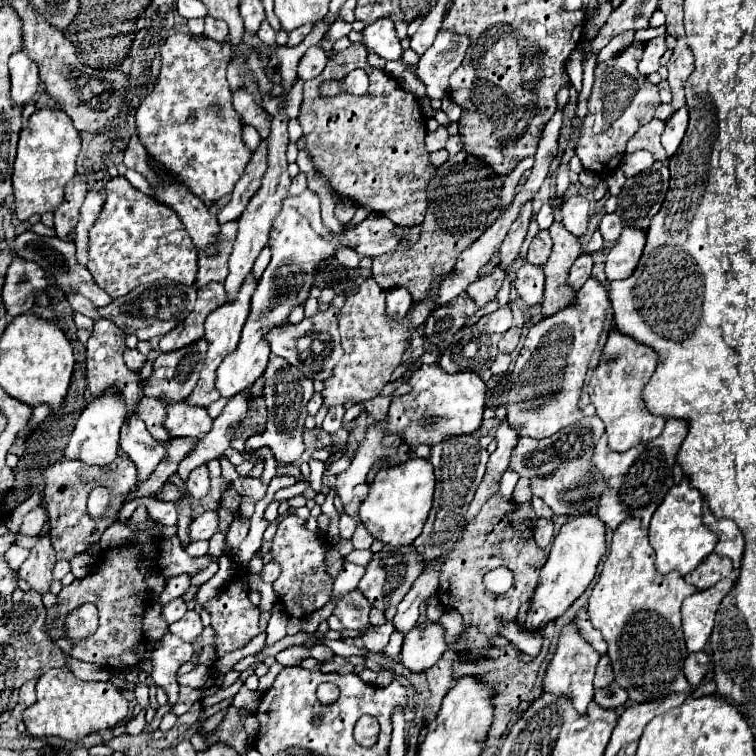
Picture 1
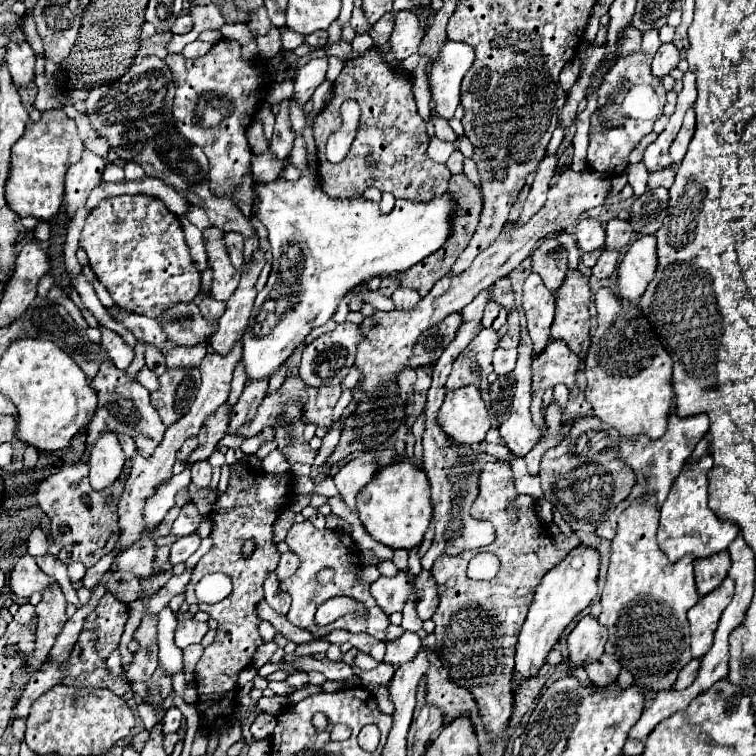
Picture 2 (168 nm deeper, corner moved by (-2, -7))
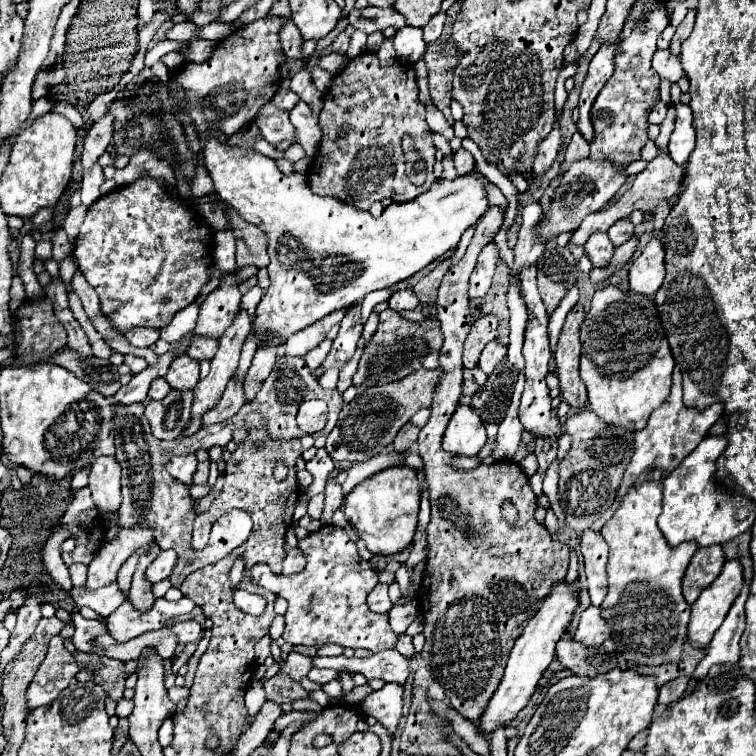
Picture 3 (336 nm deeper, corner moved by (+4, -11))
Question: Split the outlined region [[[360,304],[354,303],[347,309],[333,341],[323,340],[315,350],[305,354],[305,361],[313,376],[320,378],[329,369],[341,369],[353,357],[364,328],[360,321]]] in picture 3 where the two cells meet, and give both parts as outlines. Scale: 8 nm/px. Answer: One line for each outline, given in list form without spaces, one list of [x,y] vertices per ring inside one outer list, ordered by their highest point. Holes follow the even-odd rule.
[[[360,302],[354,303],[347,309],[345,317],[338,325],[337,337],[333,339],[323,362],[312,370],[313,376],[320,378],[329,369],[341,369],[353,357],[364,328],[360,321],[360,304]]]
[[[323,340],[321,344],[315,347],[315,350],[311,350],[305,354],[304,358],[309,369],[314,370],[315,368],[319,367],[319,364],[324,360],[324,356],[327,356],[331,345],[332,341]]]

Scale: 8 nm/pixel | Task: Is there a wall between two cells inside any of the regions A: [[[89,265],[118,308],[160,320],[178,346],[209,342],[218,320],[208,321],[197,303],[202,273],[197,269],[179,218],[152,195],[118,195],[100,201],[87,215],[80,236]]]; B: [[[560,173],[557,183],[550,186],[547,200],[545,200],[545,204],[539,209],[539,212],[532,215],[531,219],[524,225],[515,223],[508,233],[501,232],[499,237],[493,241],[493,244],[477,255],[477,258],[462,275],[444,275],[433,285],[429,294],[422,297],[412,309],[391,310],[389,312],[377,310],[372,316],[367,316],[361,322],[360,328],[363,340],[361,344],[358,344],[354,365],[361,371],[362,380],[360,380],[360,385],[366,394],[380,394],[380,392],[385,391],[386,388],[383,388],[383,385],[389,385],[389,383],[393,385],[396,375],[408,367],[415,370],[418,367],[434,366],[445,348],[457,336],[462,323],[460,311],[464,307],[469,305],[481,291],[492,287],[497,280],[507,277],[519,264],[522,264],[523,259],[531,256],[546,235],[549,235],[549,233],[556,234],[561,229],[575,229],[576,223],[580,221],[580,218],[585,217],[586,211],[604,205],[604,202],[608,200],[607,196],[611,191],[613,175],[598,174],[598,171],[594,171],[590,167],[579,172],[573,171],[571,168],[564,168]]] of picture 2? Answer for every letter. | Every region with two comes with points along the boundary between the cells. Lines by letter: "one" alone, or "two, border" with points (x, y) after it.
A: two, border (192, 302), (176, 302), (169, 306), (158, 318)
B: two, border (459, 313), (453, 312), (432, 324), (416, 339), (408, 366)

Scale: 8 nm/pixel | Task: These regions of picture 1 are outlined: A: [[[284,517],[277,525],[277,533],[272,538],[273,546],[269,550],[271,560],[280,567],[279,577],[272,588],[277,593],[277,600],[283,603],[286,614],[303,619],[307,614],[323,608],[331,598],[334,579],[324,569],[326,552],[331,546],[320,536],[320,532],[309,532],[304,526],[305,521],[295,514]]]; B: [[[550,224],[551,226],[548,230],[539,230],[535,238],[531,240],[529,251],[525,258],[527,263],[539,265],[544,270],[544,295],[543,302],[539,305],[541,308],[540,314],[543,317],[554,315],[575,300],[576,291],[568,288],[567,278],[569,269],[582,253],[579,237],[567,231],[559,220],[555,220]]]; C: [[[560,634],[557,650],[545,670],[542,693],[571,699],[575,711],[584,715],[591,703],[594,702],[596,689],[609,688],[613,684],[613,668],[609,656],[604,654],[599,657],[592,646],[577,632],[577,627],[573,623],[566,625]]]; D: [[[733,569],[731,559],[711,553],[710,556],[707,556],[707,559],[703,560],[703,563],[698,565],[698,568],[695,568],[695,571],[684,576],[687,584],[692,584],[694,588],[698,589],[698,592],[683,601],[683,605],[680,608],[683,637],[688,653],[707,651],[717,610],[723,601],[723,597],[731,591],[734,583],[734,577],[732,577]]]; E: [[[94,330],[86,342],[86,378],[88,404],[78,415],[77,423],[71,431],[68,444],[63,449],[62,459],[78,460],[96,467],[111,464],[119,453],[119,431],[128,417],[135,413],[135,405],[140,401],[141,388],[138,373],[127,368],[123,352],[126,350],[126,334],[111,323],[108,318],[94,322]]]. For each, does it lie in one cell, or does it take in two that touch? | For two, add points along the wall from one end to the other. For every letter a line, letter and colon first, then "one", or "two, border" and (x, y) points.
A: one
B: two, border (548, 230), (552, 246), (542, 266)
C: two, border (600, 657), (596, 663), (593, 675), (593, 685), (596, 688)
D: two, border (731, 577), (723, 577), (711, 587), (698, 590)
E: two, border (89, 398), (97, 395), (108, 386), (116, 387), (123, 396), (129, 415)

